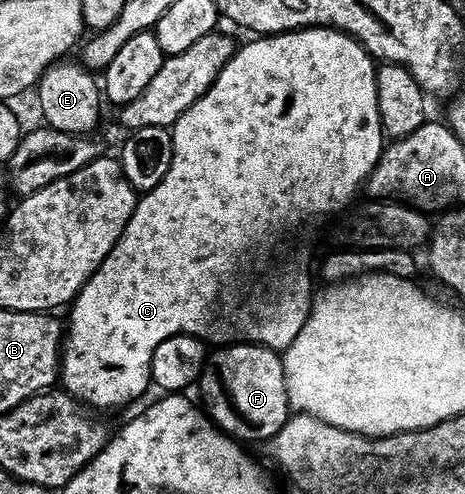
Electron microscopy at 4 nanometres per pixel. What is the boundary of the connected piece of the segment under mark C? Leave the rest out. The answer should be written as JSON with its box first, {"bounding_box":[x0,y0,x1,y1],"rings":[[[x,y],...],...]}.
{"bounding_box":[60,26,384,411],"rings":[[[312,26],[299,27],[296,31],[284,31],[276,35],[258,35],[251,39],[254,39],[251,43],[246,43],[243,47],[241,44],[235,50],[232,58],[223,65],[220,73],[214,78],[214,84],[191,107],[184,109],[184,113],[176,120],[170,131],[170,136],[172,137],[172,165],[168,169],[168,173],[164,173],[164,181],[160,181],[160,185],[156,185],[156,189],[138,195],[138,204],[134,207],[132,217],[128,217],[128,225],[124,225],[124,233],[118,238],[116,245],[112,245],[108,257],[104,257],[104,261],[96,269],[96,273],[92,273],[90,280],[78,290],[78,295],[74,298],[74,302],[69,304],[70,323],[68,319],[64,327],[64,338],[60,352],[60,383],[66,394],[71,395],[73,399],[77,399],[79,403],[85,405],[87,408],[93,409],[93,407],[99,407],[102,411],[110,411],[113,407],[122,407],[125,403],[130,403],[133,399],[140,398],[150,383],[150,362],[152,361],[152,353],[156,349],[156,345],[160,345],[160,341],[164,341],[173,335],[195,335],[197,339],[209,341],[211,344],[214,342],[214,345],[261,343],[264,347],[273,347],[275,349],[284,349],[288,345],[292,345],[292,341],[296,341],[300,329],[304,329],[304,321],[310,315],[310,308],[312,306],[312,294],[310,295],[310,263],[306,260],[306,242],[309,241],[310,234],[314,231],[314,226],[325,215],[330,215],[333,211],[338,211],[341,207],[348,206],[357,197],[358,191],[360,195],[366,181],[366,176],[370,175],[376,161],[382,156],[384,136],[382,126],[380,125],[378,102],[376,101],[376,60],[373,55],[369,55],[366,52],[366,48],[354,36],[349,35],[346,31],[338,31],[335,27]]]}

